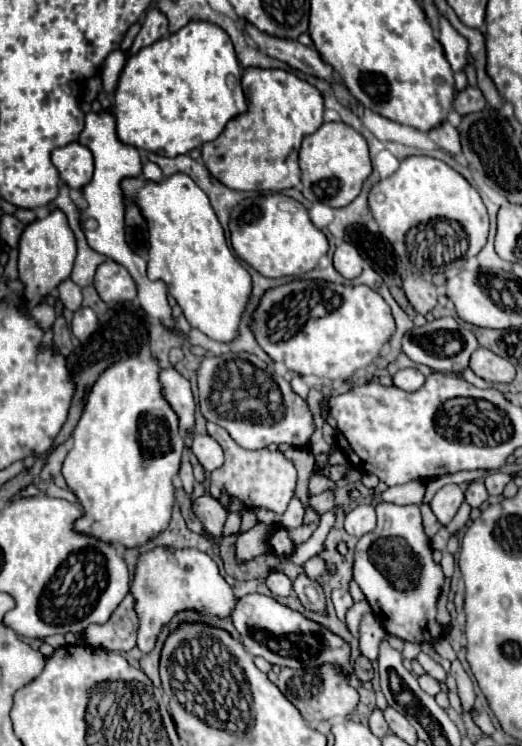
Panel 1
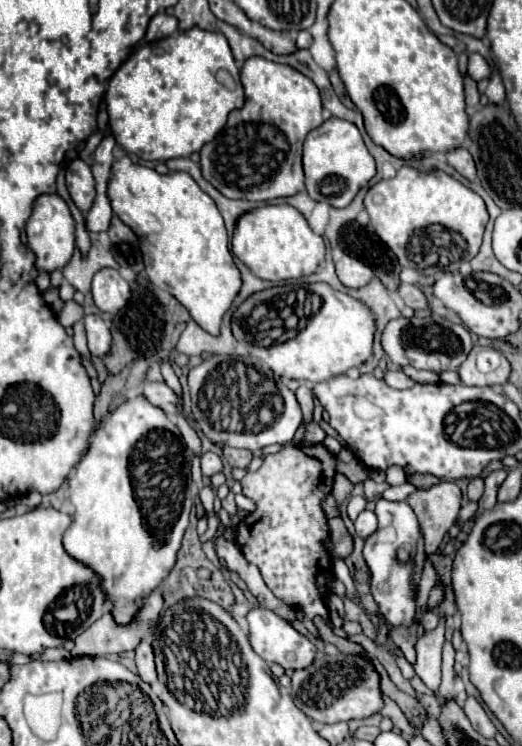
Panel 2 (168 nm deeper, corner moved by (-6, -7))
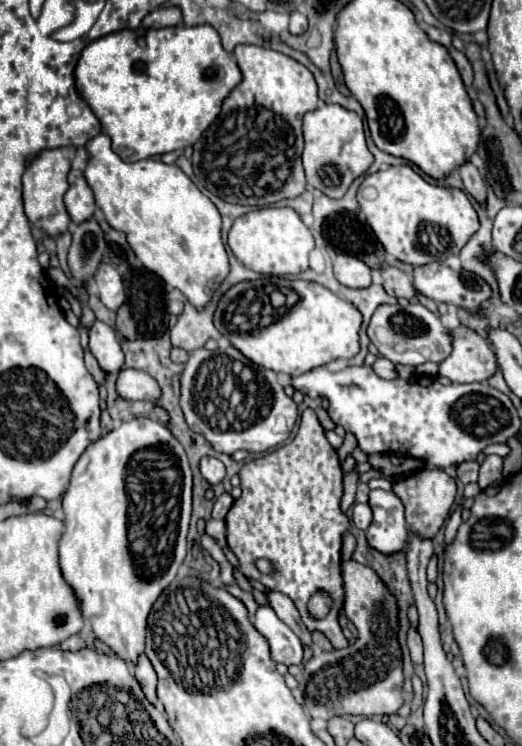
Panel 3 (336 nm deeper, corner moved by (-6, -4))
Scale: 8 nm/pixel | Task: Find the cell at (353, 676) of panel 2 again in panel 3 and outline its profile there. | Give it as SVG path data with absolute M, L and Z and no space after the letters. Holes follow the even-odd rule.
M355 560L343 562L343 588L345 588L345 602L343 611L356 627L357 640L343 648L343 650L331 650L331 652L321 652L317 650L313 658L303 666L301 678L299 678L299 688L305 698L305 708L313 718L323 718L329 720L333 716L375 716L375 714L393 714L401 708L403 696L401 696L401 686L403 686L403 664L401 664L401 650L397 644L397 604L395 598L389 594L385 584L379 580L379 576L363 566L357 564Z

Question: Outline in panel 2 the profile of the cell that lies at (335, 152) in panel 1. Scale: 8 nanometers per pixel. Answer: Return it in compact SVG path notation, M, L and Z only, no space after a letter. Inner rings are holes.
M329 117L319 127L311 129L303 147L303 169L307 193L315 201L325 201L333 207L347 207L357 191L375 175L375 161L369 155L359 129L339 117Z

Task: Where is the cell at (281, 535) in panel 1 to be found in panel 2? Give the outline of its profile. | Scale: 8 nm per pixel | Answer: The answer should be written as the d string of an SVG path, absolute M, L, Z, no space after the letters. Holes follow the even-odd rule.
M323 443L285 445L281 451L267 455L255 473L247 473L241 479L243 495L257 505L257 511L237 527L237 547L247 561L261 569L261 575L275 597L303 613L301 621L313 637L319 637L313 617L321 615L335 635L347 639L343 629L333 627L325 605L325 595L329 593L333 577L333 563L325 549L329 523L323 511L323 501L331 493L337 473L335 465L335 455Z

